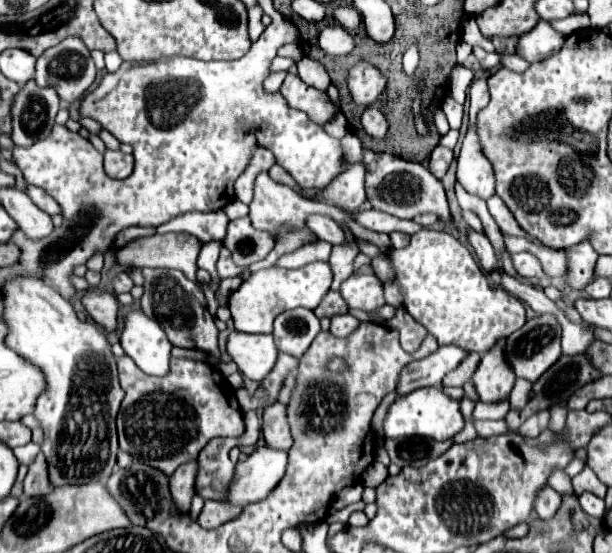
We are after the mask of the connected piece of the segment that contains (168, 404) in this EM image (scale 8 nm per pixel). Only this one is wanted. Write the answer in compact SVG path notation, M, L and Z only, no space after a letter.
M122 356L118 360L118 372L120 372L120 386L126 392L116 420L120 448L128 452L134 460L144 462L152 468L158 468L166 476L170 476L184 462L192 462L196 454L208 444L208 440L216 436L240 436L244 432L242 410L238 406L232 386L228 390L226 380L222 382L222 374L218 370L212 370L204 362L194 362L188 358L172 358L170 374L158 378L158 376L144 374L132 362L132 358Z

